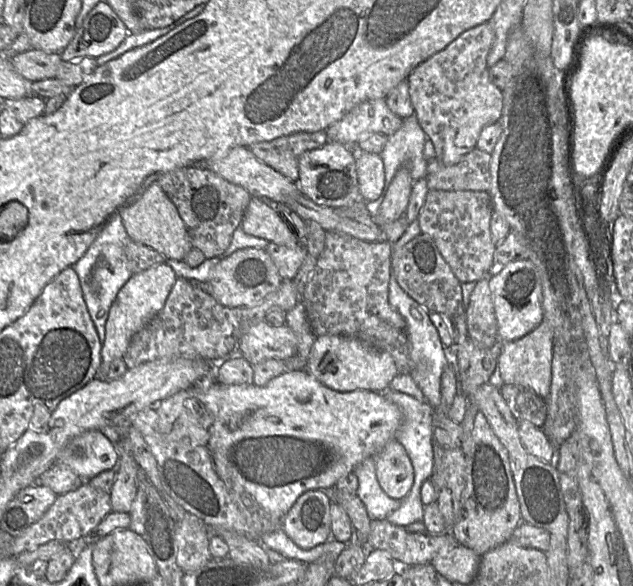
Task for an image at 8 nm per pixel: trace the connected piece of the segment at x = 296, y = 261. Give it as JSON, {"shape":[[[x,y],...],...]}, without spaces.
{"shape":[[[269,243],[264,250],[270,256],[283,281],[294,279],[307,255],[307,250],[302,243],[295,247]]]}

